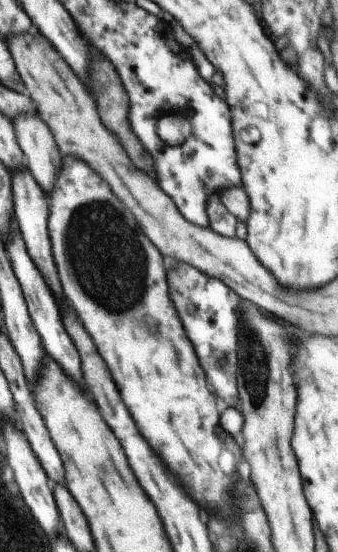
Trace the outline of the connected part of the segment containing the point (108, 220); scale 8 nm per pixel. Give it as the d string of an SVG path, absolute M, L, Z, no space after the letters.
M72 159L66 167L61 167L56 174L53 186L48 193L50 197L50 213L47 215L47 232L51 245L51 254L53 257L54 267L57 273L58 281L61 285L61 293L66 299L66 303L75 311L80 321L86 321L86 329L90 329L90 337L94 337L94 341L98 341L98 349L102 349L102 357L106 357L106 365L110 365L110 373L114 373L114 381L118 381L118 385L122 385L122 397L126 397L126 405L130 405L130 409L134 409L134 421L138 421L138 425L142 425L142 433L146 433L146 441L150 441L150 445L154 445L154 449L158 449L158 453L162 453L162 457L166 457L166 461L170 461L170 469L174 469L174 473L178 473L178 477L182 477L182 485L186 485L186 489L190 489L190 493L194 493L194 501L198 503L206 503L216 505L214 509L222 509L222 513L230 513L230 495L228 495L228 487L238 479L238 475L234 471L224 473L218 467L216 457L220 455L236 455L240 453L236 449L236 443L228 437L228 433L224 433L218 427L218 412L216 411L216 403L212 393L206 389L206 381L204 381L204 373L196 361L194 349L190 345L190 341L184 335L184 329L180 325L180 319L172 307L172 301L168 297L168 285L166 285L166 277L164 277L164 265L162 265L162 257L156 251L156 247L152 243L148 243L148 239L142 235L142 231L138 229L132 213L112 195L110 187L106 181L102 181L84 161L80 159Z

